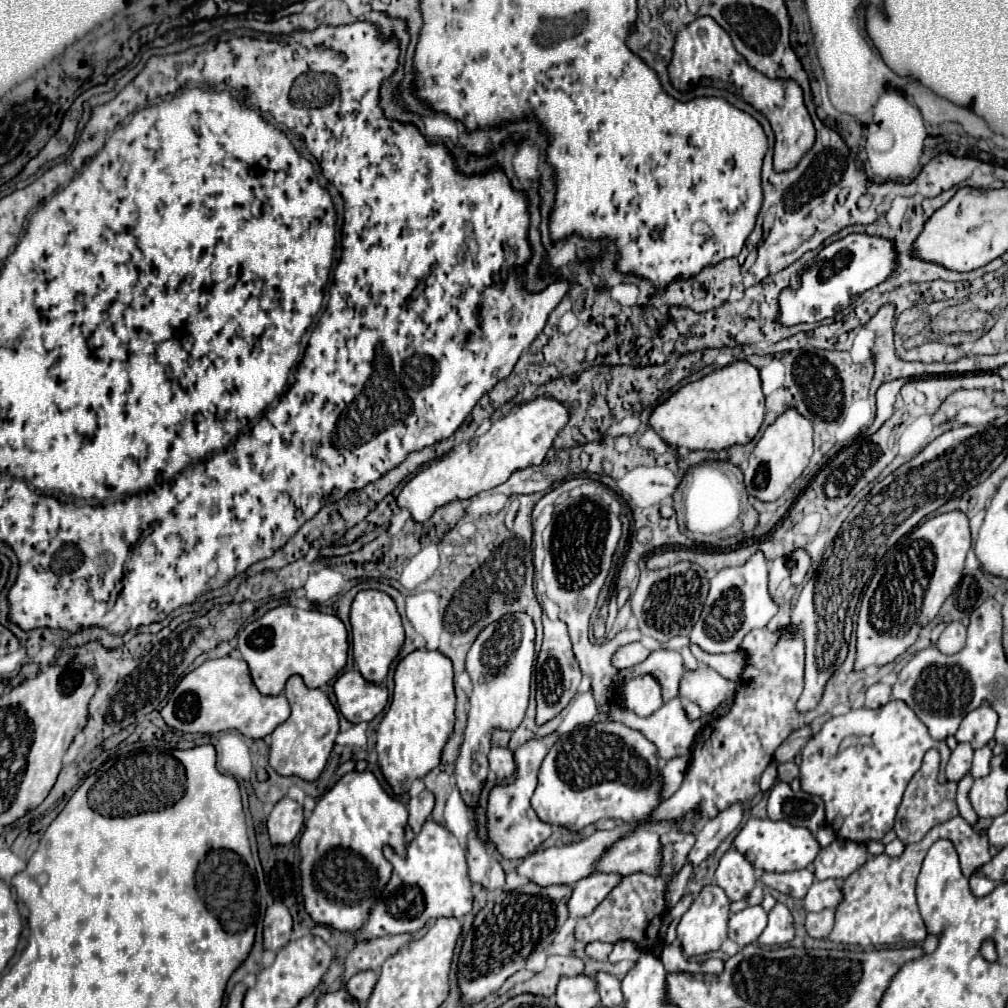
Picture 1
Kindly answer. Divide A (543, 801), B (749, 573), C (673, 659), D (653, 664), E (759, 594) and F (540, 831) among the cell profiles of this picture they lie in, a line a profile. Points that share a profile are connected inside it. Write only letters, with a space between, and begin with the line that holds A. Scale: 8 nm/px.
A
B E
C D
F

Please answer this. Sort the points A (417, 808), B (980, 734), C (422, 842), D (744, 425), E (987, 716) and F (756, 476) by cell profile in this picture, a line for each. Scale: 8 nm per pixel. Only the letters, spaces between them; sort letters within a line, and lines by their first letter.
A
B E
C
D
F

